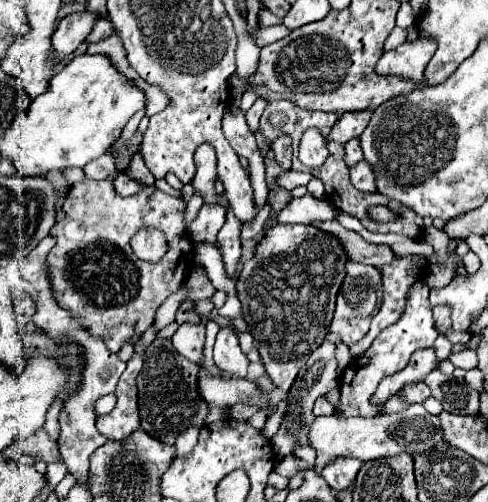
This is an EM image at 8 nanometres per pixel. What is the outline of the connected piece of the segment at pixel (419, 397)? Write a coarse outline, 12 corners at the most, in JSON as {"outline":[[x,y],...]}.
{"outline":[[408,383],[396,397],[404,403],[422,403],[430,397],[424,383]]}

